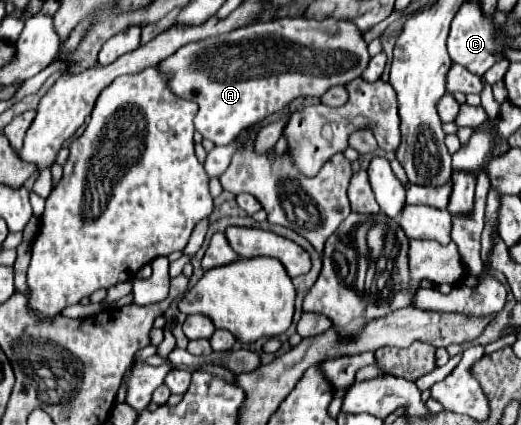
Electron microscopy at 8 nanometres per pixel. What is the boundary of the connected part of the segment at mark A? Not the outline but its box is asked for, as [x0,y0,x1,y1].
[160,18,368,146]

